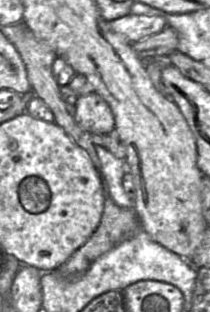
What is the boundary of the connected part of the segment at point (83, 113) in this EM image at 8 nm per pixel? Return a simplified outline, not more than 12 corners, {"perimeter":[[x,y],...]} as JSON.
{"perimeter":[[94,92],[79,96],[75,120],[90,134],[115,126],[110,106]]}

